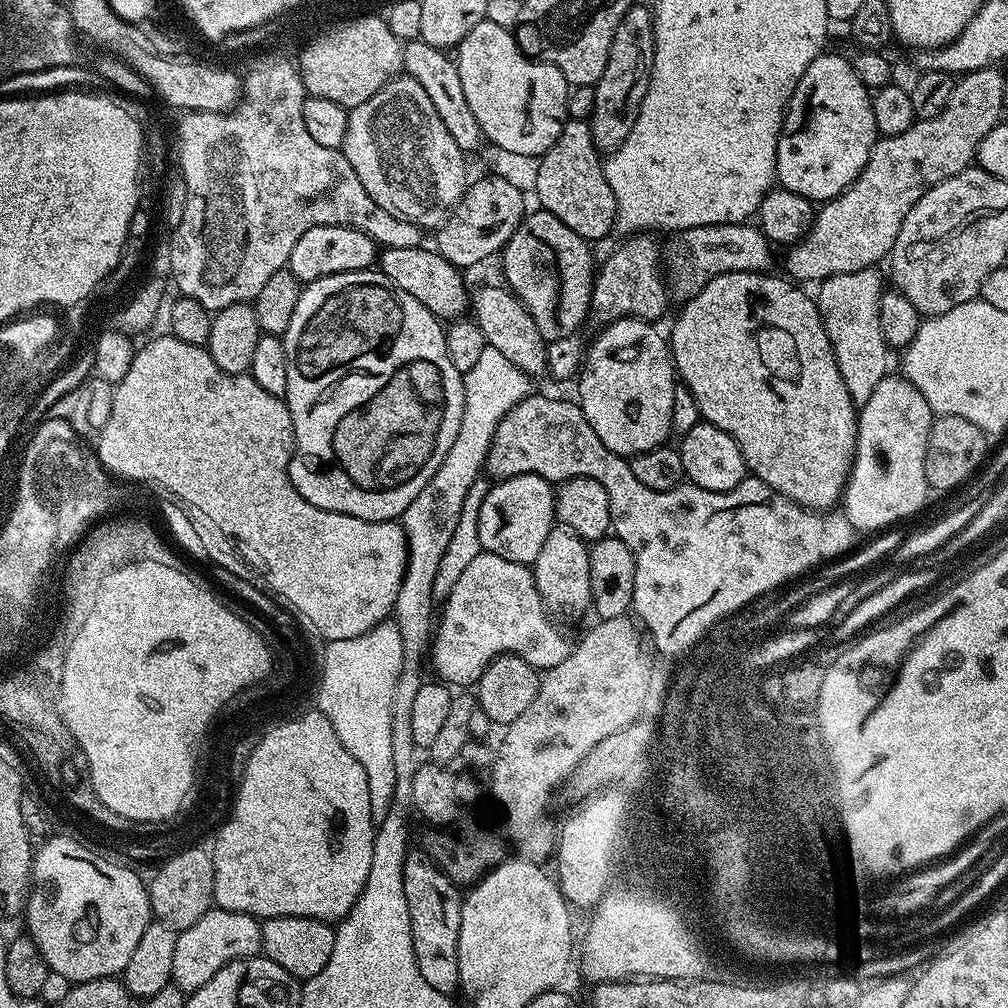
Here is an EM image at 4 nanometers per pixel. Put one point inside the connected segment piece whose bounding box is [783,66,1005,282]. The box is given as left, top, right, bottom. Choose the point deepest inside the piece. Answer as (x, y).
(853, 231)

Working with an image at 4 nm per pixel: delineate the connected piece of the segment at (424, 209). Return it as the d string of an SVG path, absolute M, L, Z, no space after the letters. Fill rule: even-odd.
M407 74L395 76L374 98L351 108L342 151L354 166L365 196L374 198L386 214L394 214L422 230L444 225L470 183L464 165L466 153L450 138L450 130L442 126L442 118L438 118L426 90Z

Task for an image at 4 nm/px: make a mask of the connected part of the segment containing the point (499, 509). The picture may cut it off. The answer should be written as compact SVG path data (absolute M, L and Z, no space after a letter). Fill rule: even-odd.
M518 474L491 485L479 511L478 537L483 551L531 566L542 554L542 546L556 523L556 492L550 481L538 474Z

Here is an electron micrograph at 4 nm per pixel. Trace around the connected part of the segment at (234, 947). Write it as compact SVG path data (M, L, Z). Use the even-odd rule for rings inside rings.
M211 907L194 926L179 929L174 946L174 966L171 983L180 987L186 994L191 994L206 986L222 966L235 960L242 960L257 955L261 951L260 925L257 917L245 912L231 912L225 908Z

